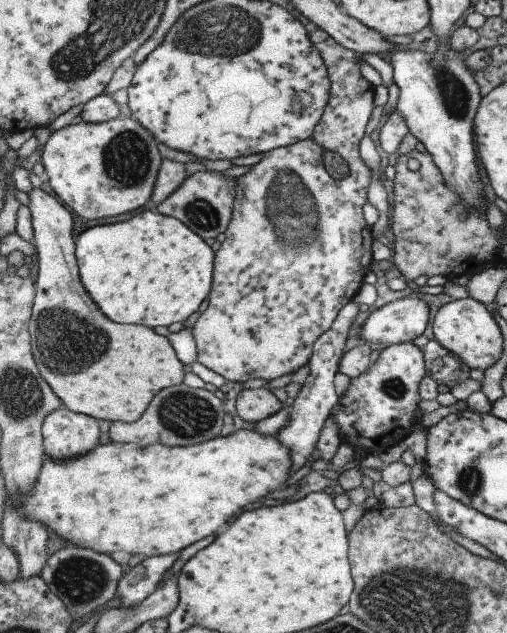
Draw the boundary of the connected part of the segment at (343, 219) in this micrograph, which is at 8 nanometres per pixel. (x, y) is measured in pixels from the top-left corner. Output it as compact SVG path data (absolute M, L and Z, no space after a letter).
M323 30L311 31L308 33L311 45L318 51L319 57L327 69L329 80L329 97L323 113L313 129L313 133L307 137L292 143L291 145L275 148L266 151L261 155L261 161L252 165L251 169L244 175L235 178L235 201L233 201L233 211L224 231L225 239L220 243L219 248L213 255L213 269L211 289L208 295L207 306L193 323L191 337L195 342L196 361L221 375L226 381L247 381L247 379L262 379L271 381L281 376L300 371L308 363L312 352L312 345L315 339L325 333L335 321L335 316L346 303L349 303L363 282L363 277L367 273L372 262L371 258L371 232L370 226L365 224L361 209L366 202L367 187L371 181L371 173L367 165L359 157L358 147L361 137L365 135L365 125L371 117L373 109L373 86L359 74L357 65L358 53L335 43L331 37Z

